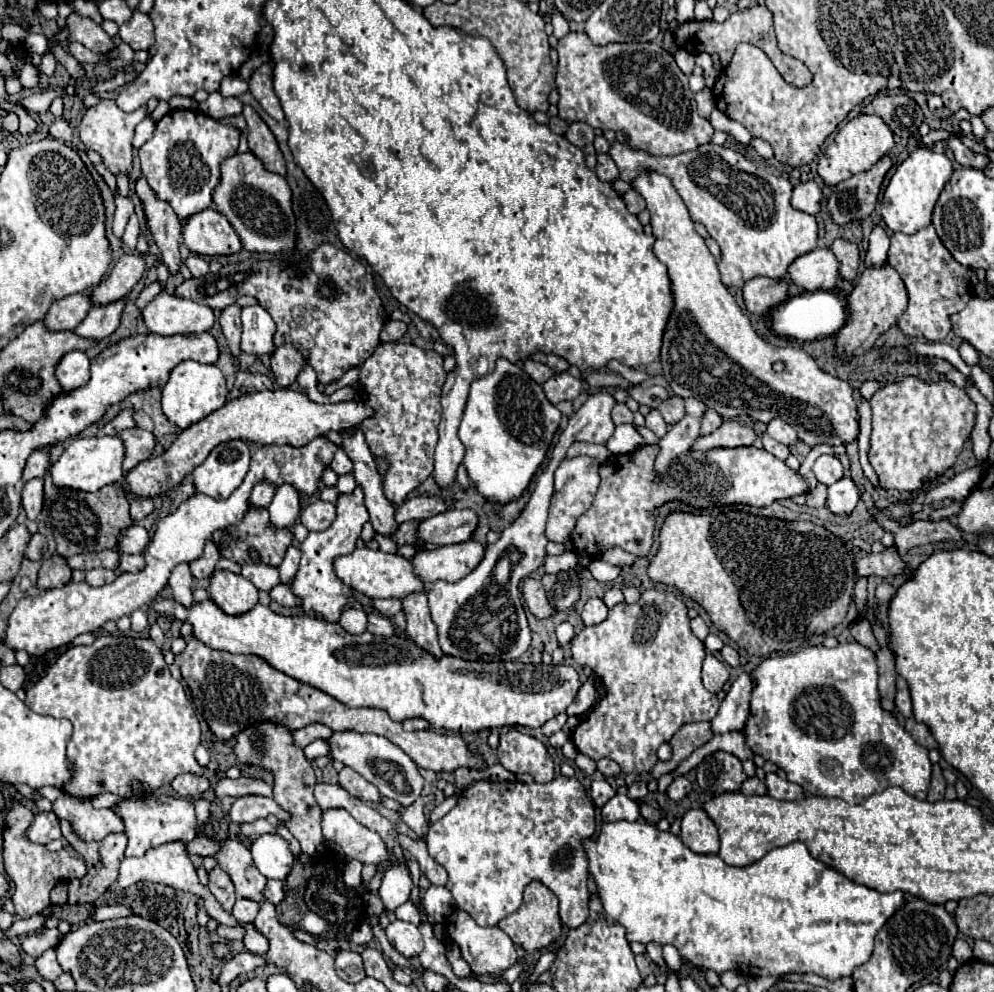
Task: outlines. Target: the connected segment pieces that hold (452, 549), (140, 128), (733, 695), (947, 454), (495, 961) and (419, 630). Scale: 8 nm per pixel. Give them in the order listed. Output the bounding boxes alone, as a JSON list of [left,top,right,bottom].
[[413,540,485,584],[133,116,155,148],[711,672,755,734],[869,378,975,492],[445,910,517,974],[403,592,443,660]]

